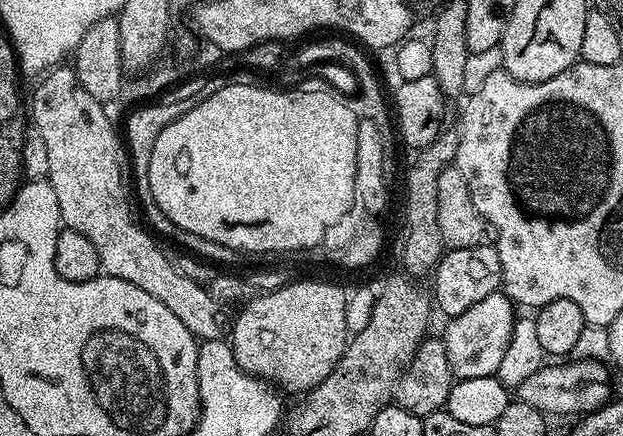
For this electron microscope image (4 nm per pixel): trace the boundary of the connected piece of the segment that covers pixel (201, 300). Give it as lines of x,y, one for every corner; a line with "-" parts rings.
58,65
46,71
44,75
36,80
37,88
33,91
33,123
32,126
43,137
43,145
47,145
47,169
51,189
55,189
55,201
59,205
61,223
68,230
75,233
83,233
91,245
99,253
102,272
113,275
123,281
131,281
143,293
151,293
155,301
163,301
183,325
187,325
193,338
198,341
207,339
225,339
227,335
227,315
225,319
226,304
215,301
208,292
207,286
179,273
174,269
170,256
161,252
161,247
156,243
158,240
133,216
129,208
131,195
125,192
127,187
127,147
122,136
113,128
109,120
106,104
95,101
83,85
79,85
79,77
73,71
72,66

